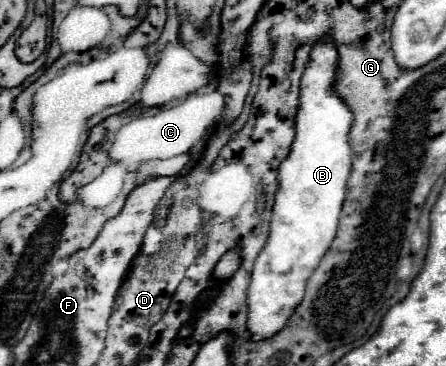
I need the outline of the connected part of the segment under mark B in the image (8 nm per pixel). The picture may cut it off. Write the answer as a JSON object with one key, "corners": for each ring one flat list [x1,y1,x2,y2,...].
{"corners":[[316,44,302,76,296,138,290,156,278,170,280,188,276,192,270,236,256,258,248,288,248,332,252,342,270,340,288,326,304,298,308,278,320,266,324,254,336,238,352,162,348,144,352,114,348,106,330,92,336,78,336,64,338,52,334,44]]}

